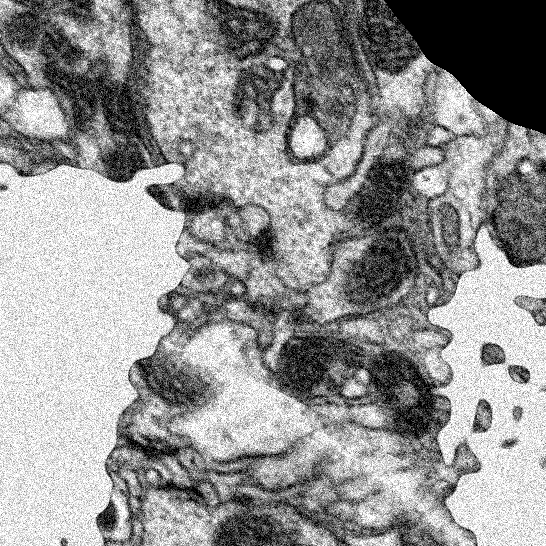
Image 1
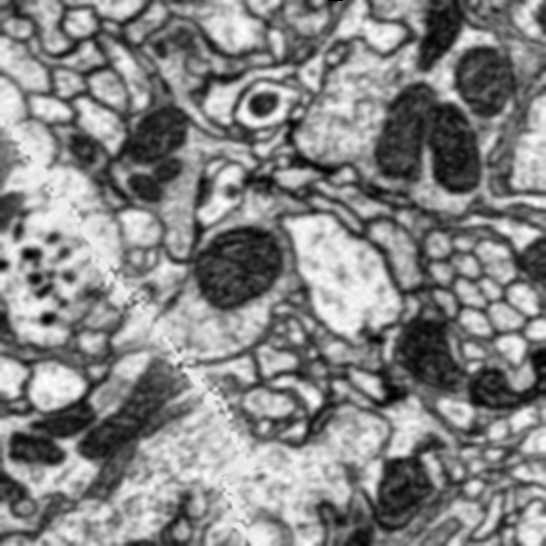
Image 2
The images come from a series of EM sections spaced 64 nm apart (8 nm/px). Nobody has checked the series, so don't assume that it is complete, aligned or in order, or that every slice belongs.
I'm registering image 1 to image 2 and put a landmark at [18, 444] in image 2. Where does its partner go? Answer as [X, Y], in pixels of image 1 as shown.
[48, 47]

